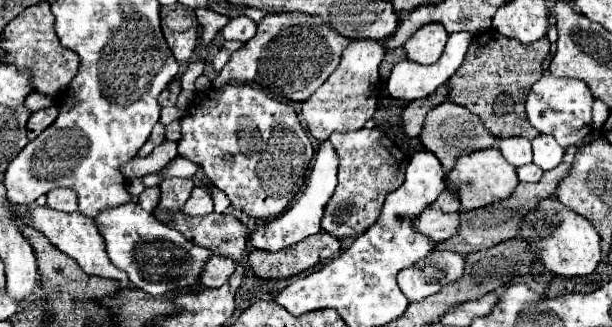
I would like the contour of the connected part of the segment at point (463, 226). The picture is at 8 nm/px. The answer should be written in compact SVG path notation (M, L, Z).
M586 137L586 139L582 139L582 143L568 147L562 163L556 169L544 173L542 179L540 179L540 183L518 183L518 187L514 189L514 193L508 199L500 199L500 201L496 201L496 203L488 205L488 207L480 207L480 209L472 209L472 211L462 211L460 213L460 231L456 231L456 235L452 239L436 243L434 249L446 249L446 251L454 251L454 253L460 253L460 255L468 255L468 253L474 253L474 251L490 249L490 247L506 241L506 239L516 237L518 235L518 223L520 223L522 215L526 215L528 209L536 207L536 203L540 199L550 197L550 195L556 193L558 181L564 175L568 175L568 169L572 165L572 157L574 157L576 149L580 145L584 145L584 143L590 143L590 141L592 141L592 137Z

